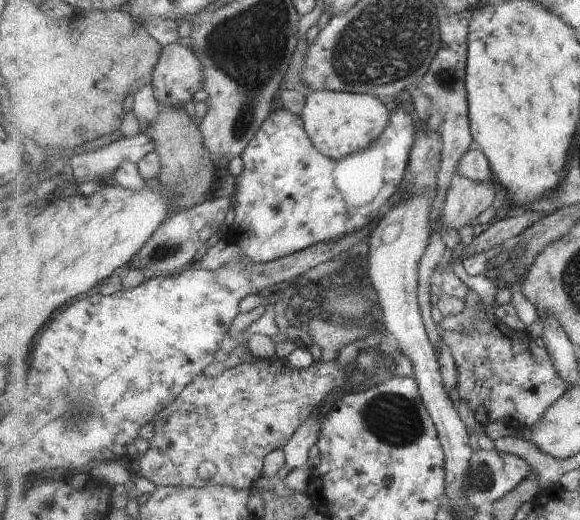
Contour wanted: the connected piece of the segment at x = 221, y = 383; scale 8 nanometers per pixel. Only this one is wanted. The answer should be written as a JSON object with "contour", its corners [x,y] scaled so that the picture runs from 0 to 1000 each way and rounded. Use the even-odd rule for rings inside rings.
{"contour":[[[450,690],[438,698],[416,698],[400,710],[390,710],[390,713],[371,727],[347,723],[336,729],[333,737],[322,742],[321,750],[307,762],[307,767],[283,785],[267,804],[264,812],[267,835],[257,846],[259,862],[238,879],[241,912],[266,927],[274,937],[333,937],[350,938],[360,933],[395,933],[407,940],[436,940],[438,931],[450,919],[450,912],[455,906],[455,881],[467,873],[472,865],[490,863],[493,854],[507,842],[514,823],[540,796],[545,788],[560,773],[560,765],[574,754],[590,754],[595,746],[602,746],[598,737],[598,723],[605,712],[605,704],[588,708],[581,692],[572,692],[560,698],[540,698],[540,702],[529,710],[514,712],[503,708],[498,702],[495,690],[481,692],[474,690]]]}

